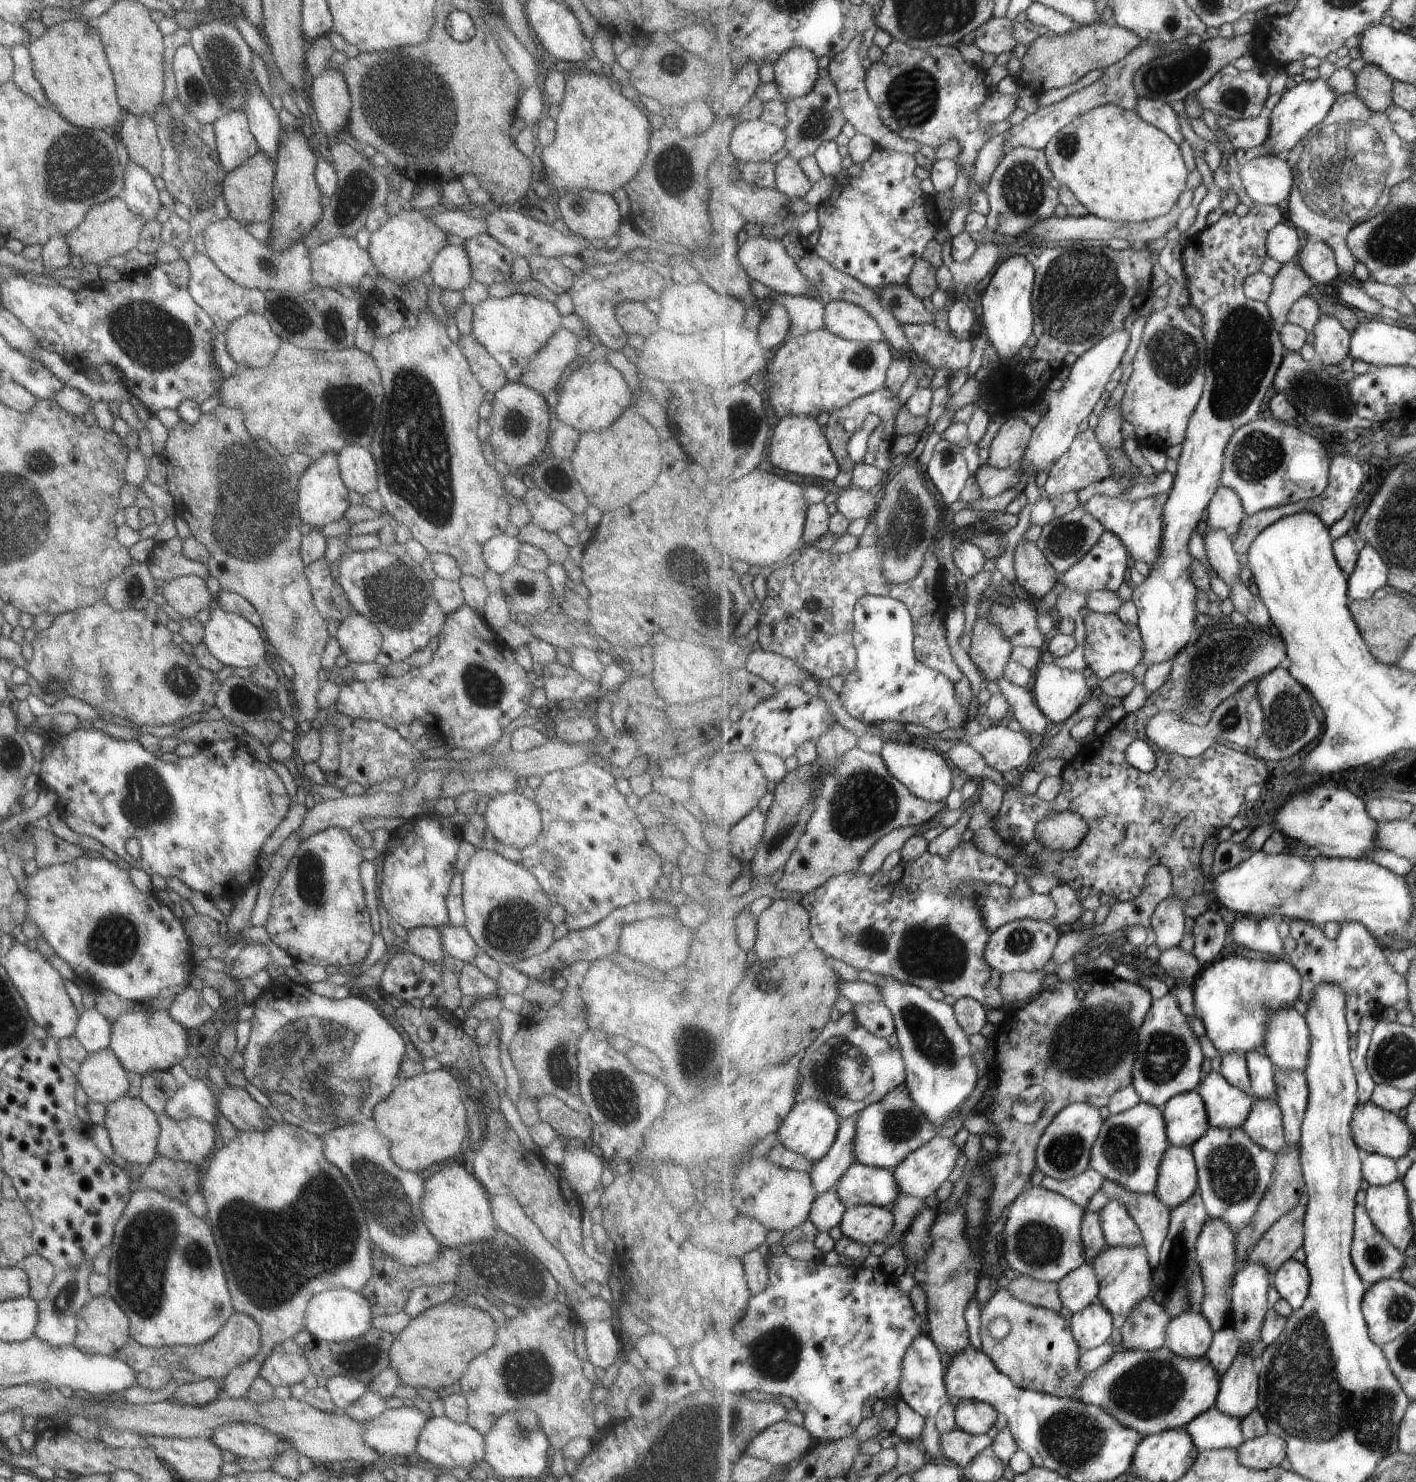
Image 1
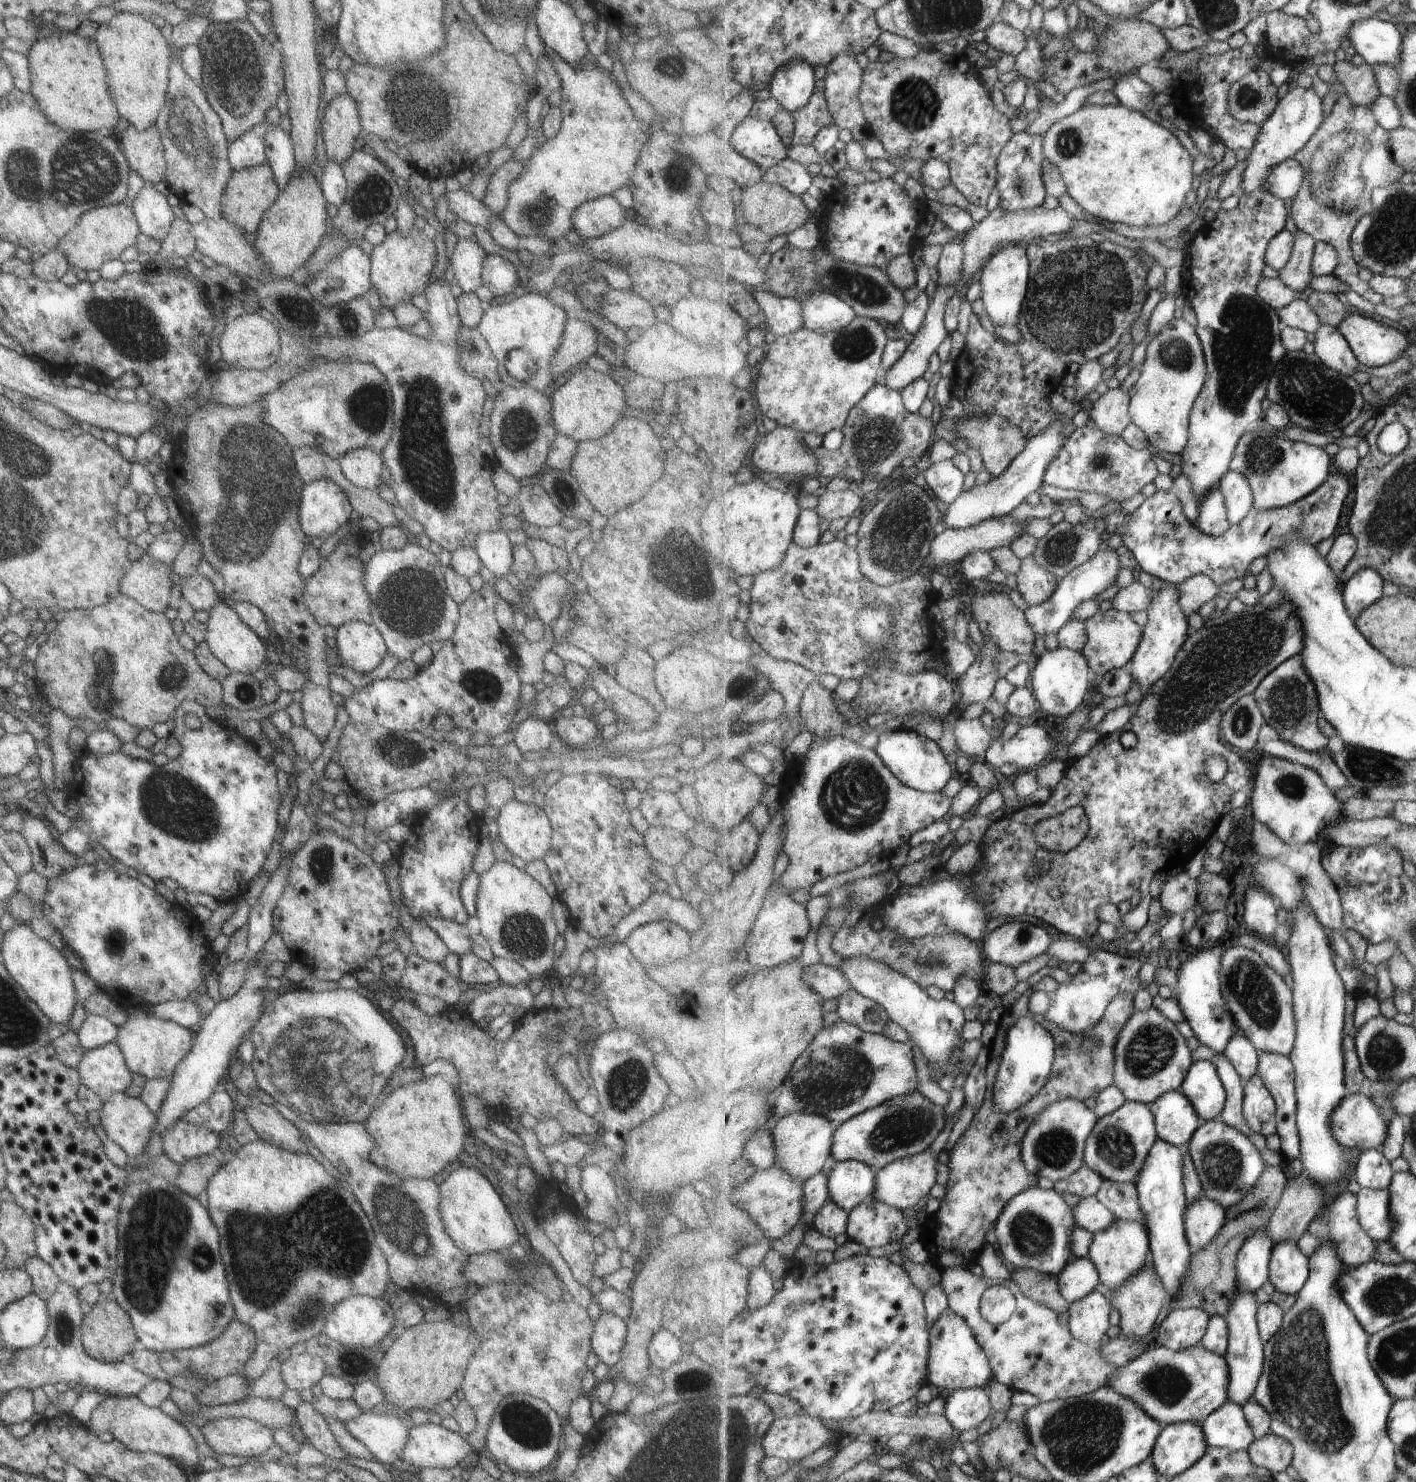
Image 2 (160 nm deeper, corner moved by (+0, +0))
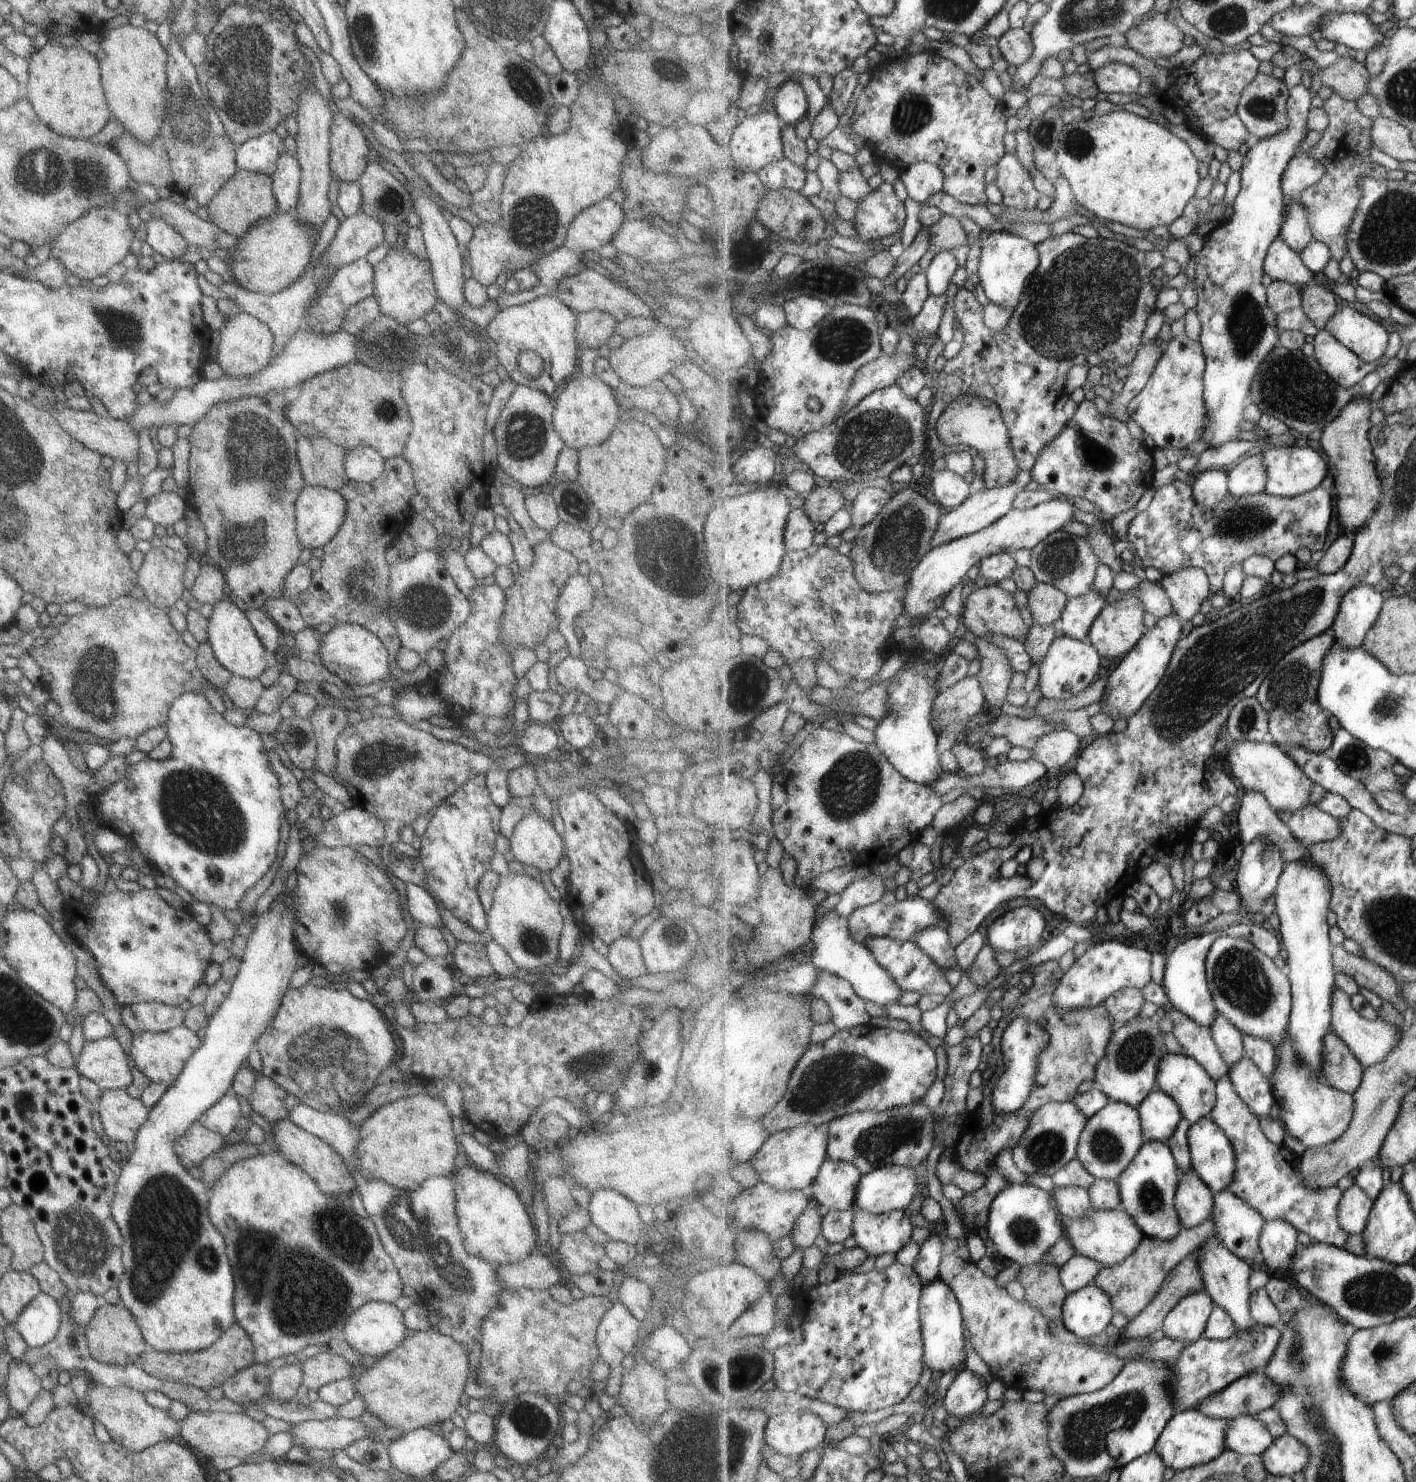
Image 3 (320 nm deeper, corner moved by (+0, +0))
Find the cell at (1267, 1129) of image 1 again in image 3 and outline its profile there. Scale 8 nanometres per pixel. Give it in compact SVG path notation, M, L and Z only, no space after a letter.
M1243 1057L1230 1068L1228 1076L1236 1091L1259 1118L1269 1115L1273 1102L1276 1102L1274 1090L1262 1068L1254 1060Z

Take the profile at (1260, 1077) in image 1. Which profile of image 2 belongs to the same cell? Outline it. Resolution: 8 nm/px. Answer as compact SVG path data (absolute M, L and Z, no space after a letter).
M1237 1033L1229 1040L1223 1053L1231 1061L1243 1080L1258 1074L1260 1052L1243 1033Z

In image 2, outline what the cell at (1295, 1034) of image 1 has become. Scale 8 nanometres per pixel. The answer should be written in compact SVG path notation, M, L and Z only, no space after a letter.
M1245 945L1227 949L1220 968L1222 995L1235 1017L1236 1025L1258 1051L1289 1056L1297 1038L1294 992L1281 973L1267 964L1264 956Z

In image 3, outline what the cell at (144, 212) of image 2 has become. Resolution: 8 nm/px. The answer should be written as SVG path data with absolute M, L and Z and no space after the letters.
M150 217L149 220L145 221L145 228L144 241L151 246L156 258L178 261L189 246L161 219Z

